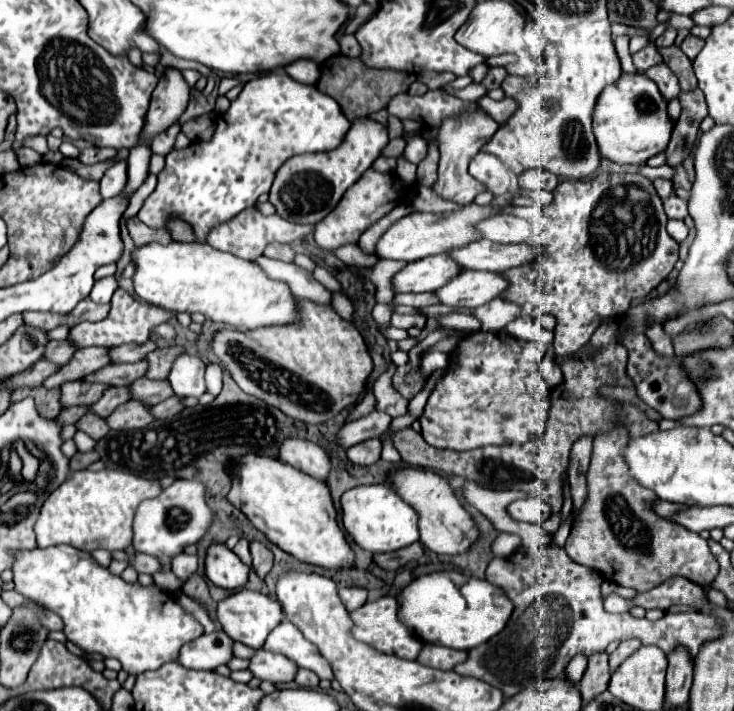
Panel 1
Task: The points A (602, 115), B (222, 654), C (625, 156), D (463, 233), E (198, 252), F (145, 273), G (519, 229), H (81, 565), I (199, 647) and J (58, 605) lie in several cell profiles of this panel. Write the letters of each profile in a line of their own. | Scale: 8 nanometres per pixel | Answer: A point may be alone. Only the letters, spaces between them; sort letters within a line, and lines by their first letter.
A C
B I
D
E F
G
H J

